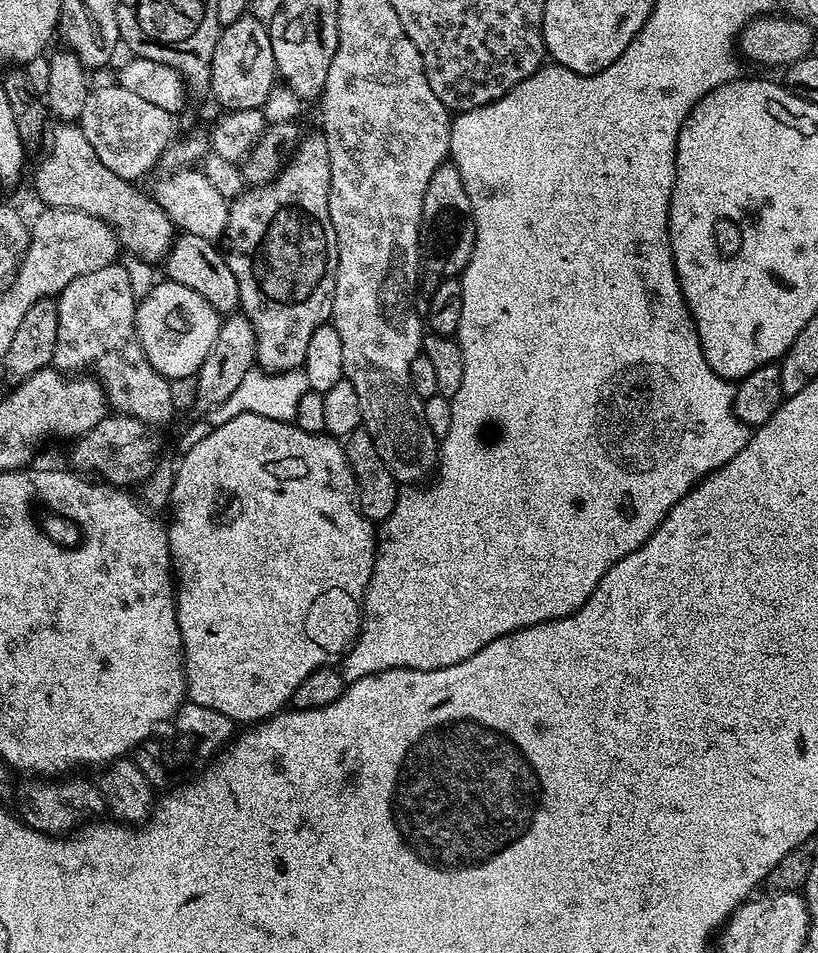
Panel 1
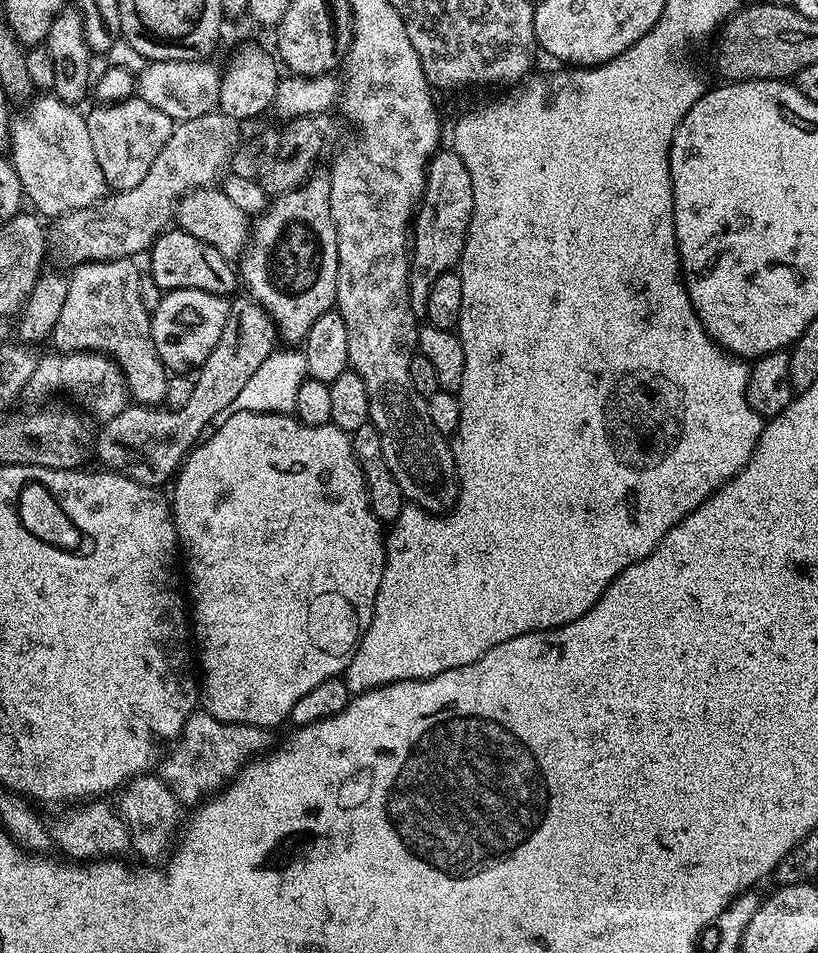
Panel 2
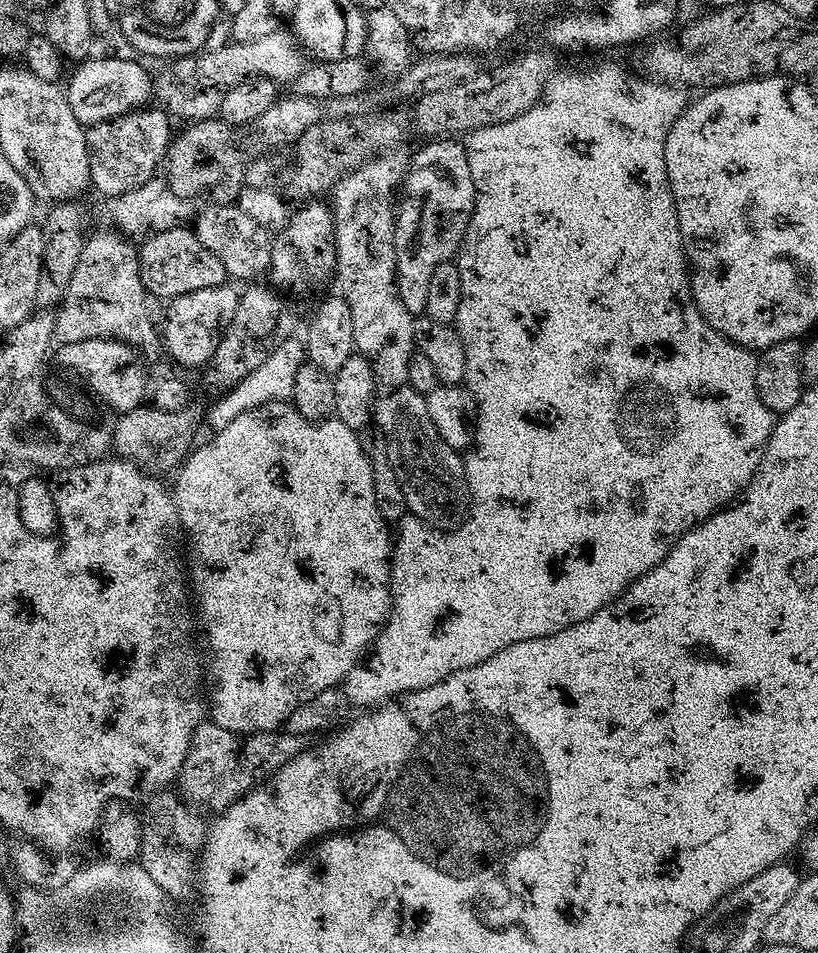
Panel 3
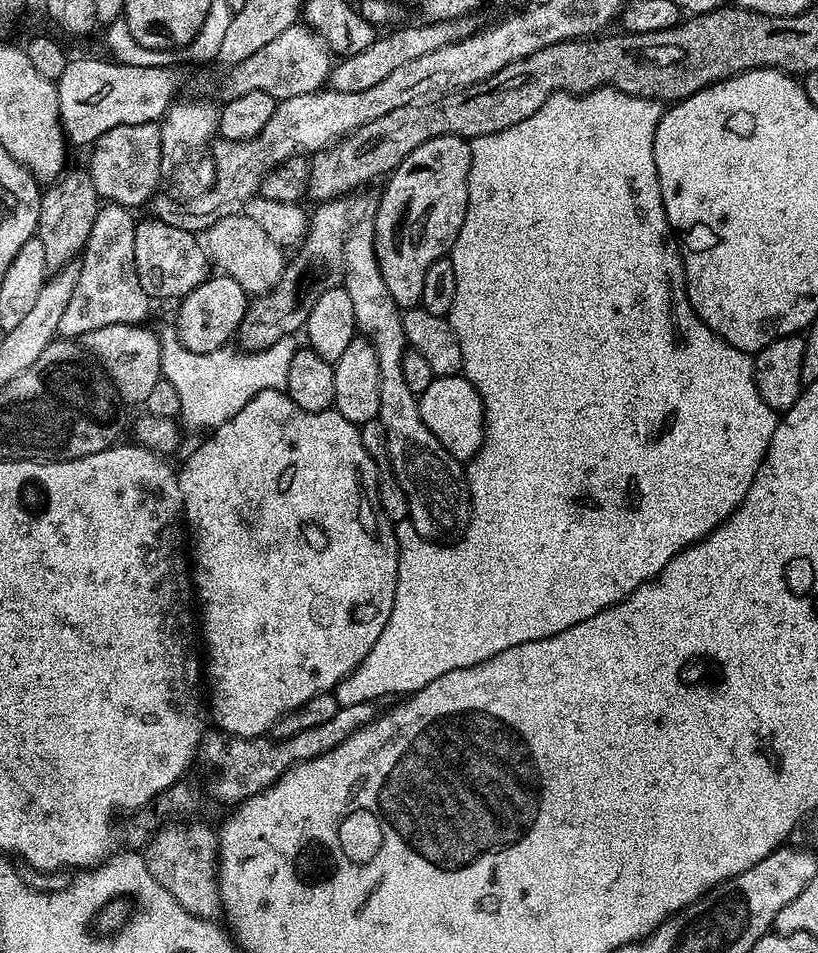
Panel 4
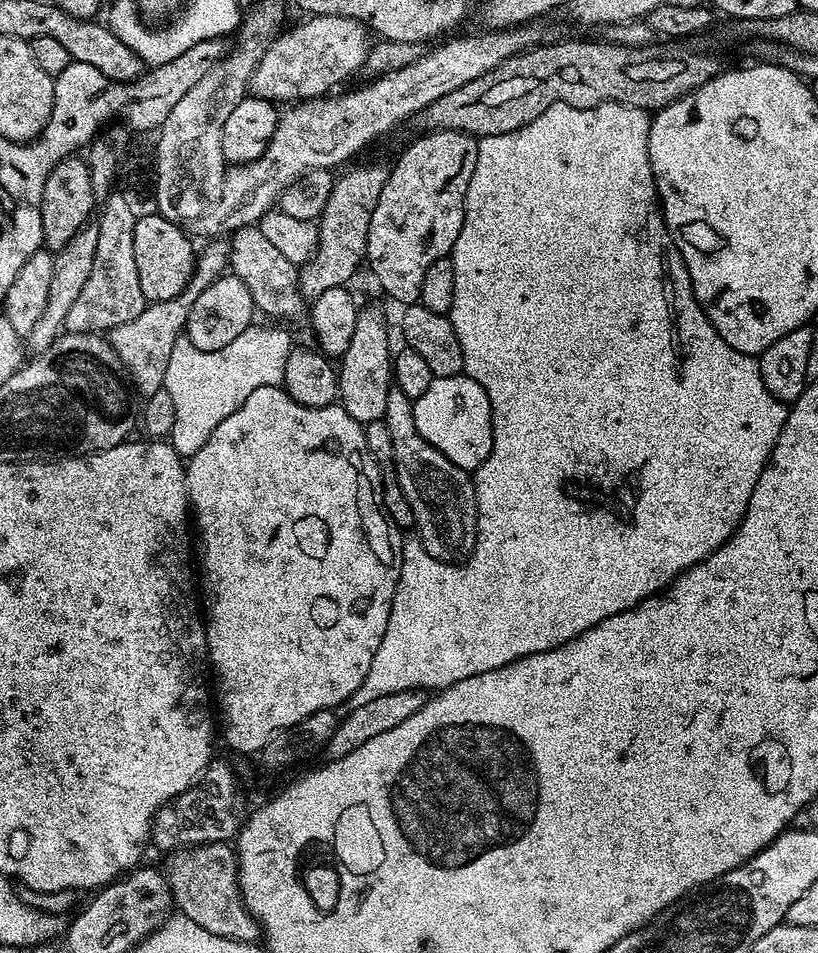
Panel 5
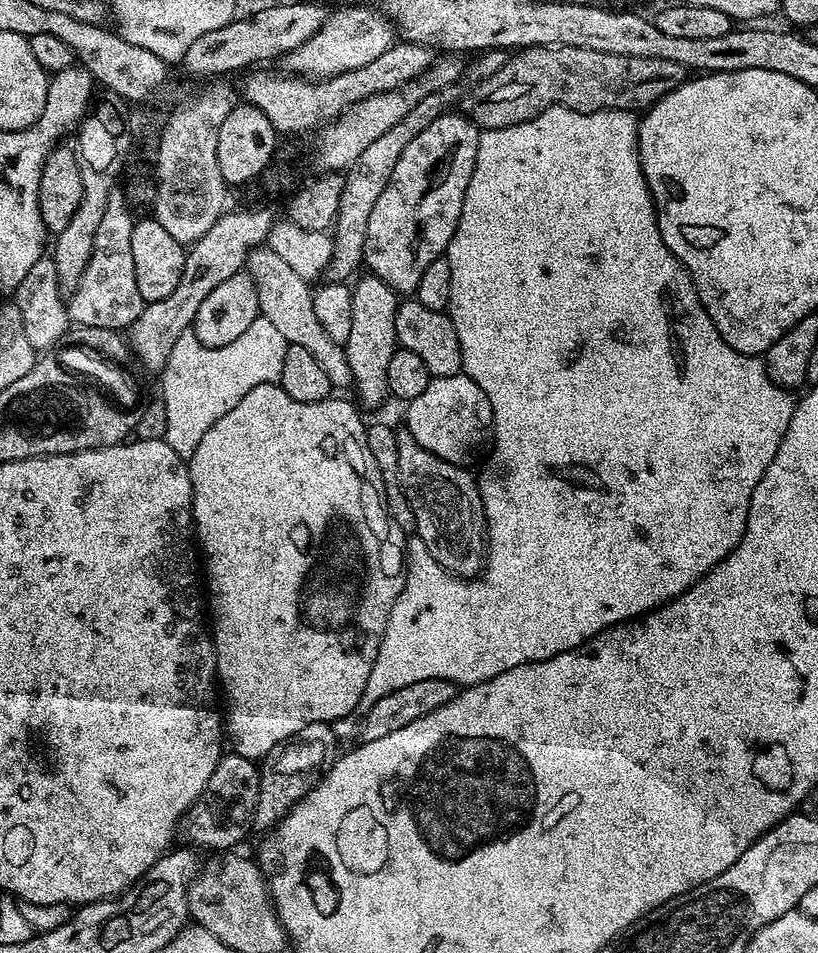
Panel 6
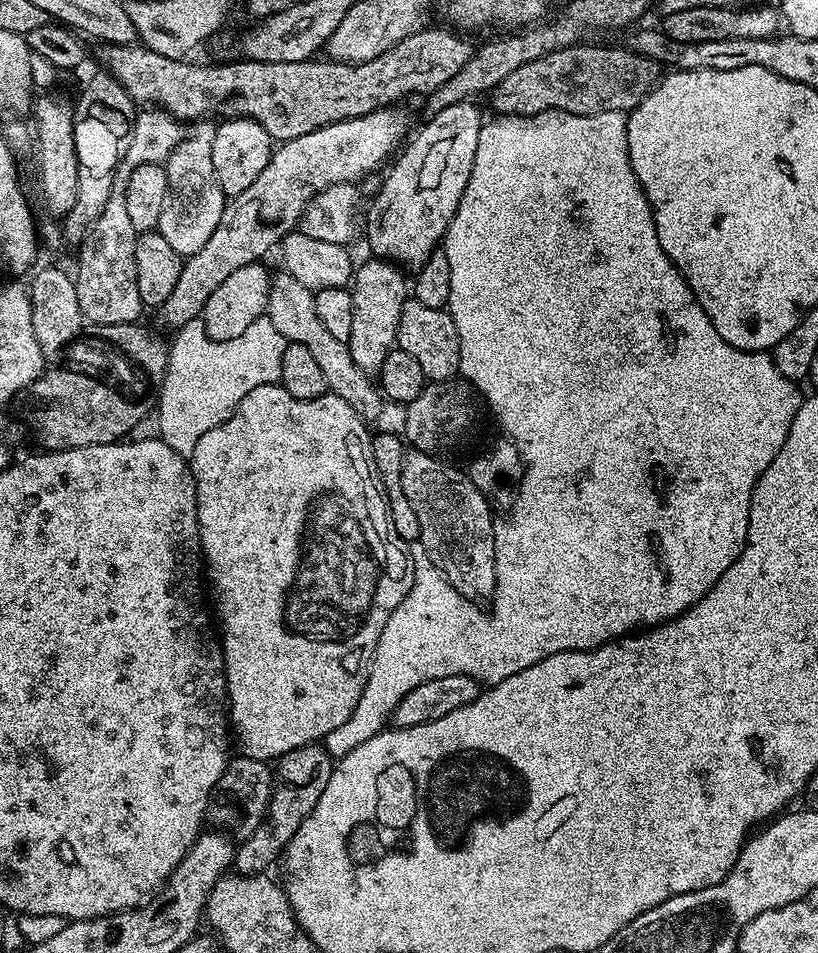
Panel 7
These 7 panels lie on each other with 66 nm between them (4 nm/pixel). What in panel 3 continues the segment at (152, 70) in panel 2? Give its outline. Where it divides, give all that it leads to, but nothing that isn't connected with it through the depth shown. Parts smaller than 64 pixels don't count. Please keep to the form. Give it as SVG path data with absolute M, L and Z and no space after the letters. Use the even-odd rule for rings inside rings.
M283 27L274 30L274 34L266 34L266 38L258 38L250 42L229 42L222 48L215 50L201 50L194 56L182 56L173 59L164 69L154 76L154 100L169 117L183 122L193 122L215 117L222 106L222 98L230 94L234 86L238 86L244 80L263 78L273 80L277 86L291 85L306 69L305 53L296 41L291 31Z

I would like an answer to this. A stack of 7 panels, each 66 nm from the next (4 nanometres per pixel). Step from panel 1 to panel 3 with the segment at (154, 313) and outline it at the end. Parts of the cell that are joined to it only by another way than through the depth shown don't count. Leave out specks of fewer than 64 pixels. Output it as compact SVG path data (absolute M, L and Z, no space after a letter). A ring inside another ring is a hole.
M223 283L218 286L210 286L206 290L194 290L190 294L182 294L178 298L174 298L167 305L168 313L164 316L164 324L162 320L162 344L167 355L169 352L182 367L203 369L211 360L220 341L220 334L228 320L234 318L234 306L238 306L237 289L228 287L227 283Z

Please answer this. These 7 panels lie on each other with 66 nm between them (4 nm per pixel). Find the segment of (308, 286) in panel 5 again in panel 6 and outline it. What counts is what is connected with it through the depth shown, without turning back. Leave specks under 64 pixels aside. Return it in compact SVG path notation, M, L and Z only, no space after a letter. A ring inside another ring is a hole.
M459 83L451 84L445 88L439 88L428 94L426 98L419 100L408 111L406 118L394 122L394 126L390 126L390 130L387 130L382 137L375 139L347 170L344 176L342 202L338 206L336 223L330 232L332 257L328 272L333 281L347 281L349 279L347 276L355 277L361 271L359 268L362 268L364 264L366 226L370 226L370 214L374 211L374 202L378 202L382 190L386 190L386 182L390 182L390 174L394 174L394 166L398 166L398 158L402 158L402 150L406 150L406 146L410 142L414 142L414 138L418 138L418 134L422 134L422 130L426 130L426 126L430 126L430 122L434 122L453 106L461 103L460 87Z

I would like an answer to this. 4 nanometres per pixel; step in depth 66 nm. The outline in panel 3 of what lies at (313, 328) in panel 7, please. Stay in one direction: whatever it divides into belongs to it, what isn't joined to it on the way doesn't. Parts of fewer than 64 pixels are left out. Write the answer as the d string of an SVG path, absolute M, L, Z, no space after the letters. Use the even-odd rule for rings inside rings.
M220 202L224 204L216 204L209 212L204 212L195 217L194 231L198 242L202 242L202 246L206 246L206 250L210 250L210 254L218 257L218 262L222 262L222 266L226 270L226 274L233 281L248 280L244 282L252 282L257 278L263 277L268 271L268 263L270 262L270 254L272 253L272 242L270 239L269 229L258 226L258 222L254 222L254 218L250 218L247 214L242 214L242 210L232 202Z

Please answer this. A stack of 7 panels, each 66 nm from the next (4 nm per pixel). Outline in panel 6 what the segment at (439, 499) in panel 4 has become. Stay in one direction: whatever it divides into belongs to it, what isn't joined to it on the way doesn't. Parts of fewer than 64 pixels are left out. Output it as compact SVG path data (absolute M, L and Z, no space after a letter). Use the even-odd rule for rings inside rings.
M406 430L397 431L398 438L398 474L402 490L414 510L415 535L419 536L421 545L432 557L432 563L442 566L454 576L476 578L481 575L486 563L486 521L484 507L480 497L480 485L475 475L471 476L467 467L451 464L430 450L422 450L418 442Z

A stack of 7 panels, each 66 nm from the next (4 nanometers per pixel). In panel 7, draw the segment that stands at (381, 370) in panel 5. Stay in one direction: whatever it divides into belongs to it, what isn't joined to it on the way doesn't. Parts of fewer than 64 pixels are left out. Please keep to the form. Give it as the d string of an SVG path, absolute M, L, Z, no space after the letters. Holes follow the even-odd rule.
M368 258L364 265L357 267L350 285L354 302L354 319L350 329L350 338L346 341L350 358L358 362L358 370L375 377L386 362L386 354L396 347L398 318L402 318L402 306L410 296L410 284L399 264L391 260Z

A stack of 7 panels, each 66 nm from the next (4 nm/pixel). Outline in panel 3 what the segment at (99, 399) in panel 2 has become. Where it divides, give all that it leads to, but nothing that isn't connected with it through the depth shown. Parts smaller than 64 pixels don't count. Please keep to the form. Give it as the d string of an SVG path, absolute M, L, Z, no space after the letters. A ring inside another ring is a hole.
M90 338L86 342L60 344L55 349L54 360L55 356L62 367L77 372L88 383L87 391L97 401L100 399L106 407L113 408L116 414L123 414L141 407L149 395L150 379L148 380L148 372L144 369L146 364L141 353L129 344L123 344L121 340Z

